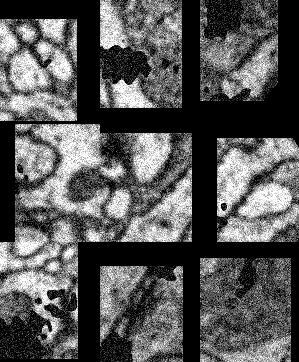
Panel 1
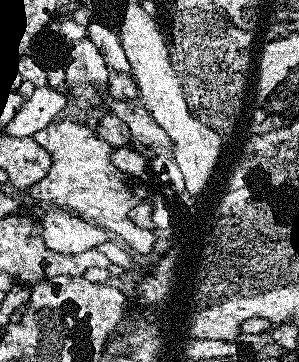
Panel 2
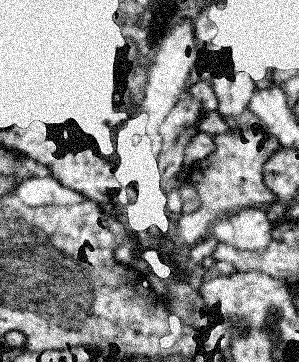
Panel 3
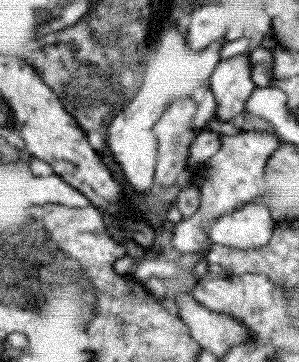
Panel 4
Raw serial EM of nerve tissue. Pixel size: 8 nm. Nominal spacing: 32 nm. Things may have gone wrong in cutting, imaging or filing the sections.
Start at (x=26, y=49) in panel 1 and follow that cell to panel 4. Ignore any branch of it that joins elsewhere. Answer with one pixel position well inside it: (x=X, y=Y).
(x=231, y=82)

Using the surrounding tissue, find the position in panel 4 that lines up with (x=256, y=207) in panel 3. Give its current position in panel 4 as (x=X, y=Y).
(x=257, y=205)

